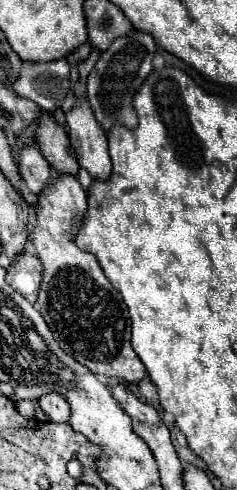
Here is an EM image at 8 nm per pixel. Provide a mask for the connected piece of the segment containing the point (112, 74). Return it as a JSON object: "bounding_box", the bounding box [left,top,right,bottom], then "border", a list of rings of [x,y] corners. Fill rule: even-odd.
{"bounding_box":[87,30,155,130],"border":[[[131,30],[125,36],[119,36],[113,40],[113,44],[101,54],[95,68],[87,76],[87,98],[93,106],[95,118],[99,124],[109,130],[113,124],[123,122],[127,126],[135,126],[137,118],[131,108],[131,100],[139,84],[145,80],[145,76],[151,72],[151,58],[155,54],[155,40],[147,32]]]}

